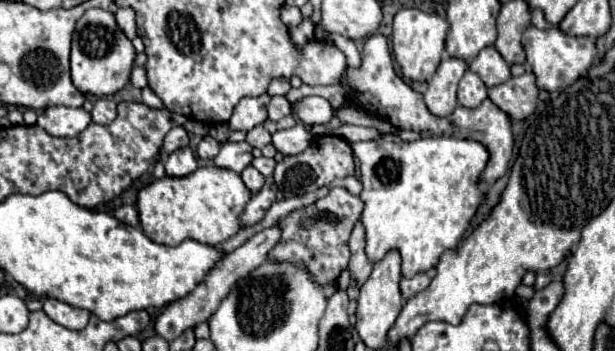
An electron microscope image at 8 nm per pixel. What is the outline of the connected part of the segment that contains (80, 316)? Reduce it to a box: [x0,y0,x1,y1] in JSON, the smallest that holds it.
[43,298,91,330]

